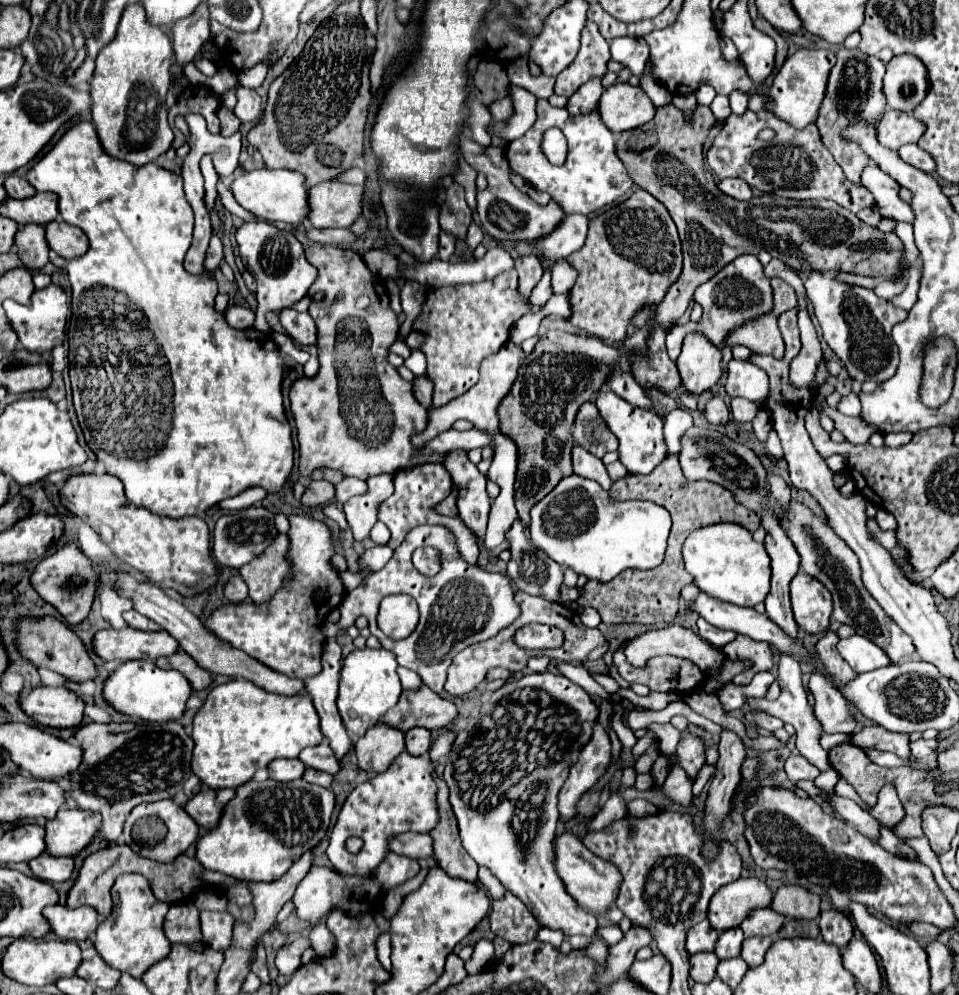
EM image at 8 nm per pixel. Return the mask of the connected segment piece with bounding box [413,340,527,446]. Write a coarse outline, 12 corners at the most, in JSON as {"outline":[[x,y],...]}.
{"outline":[[509,340],[481,362],[473,388],[429,408],[423,446],[459,418],[487,434],[497,430],[497,404],[527,354]]}

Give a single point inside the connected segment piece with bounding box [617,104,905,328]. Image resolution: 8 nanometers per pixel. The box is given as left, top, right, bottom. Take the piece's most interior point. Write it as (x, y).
(665, 156)

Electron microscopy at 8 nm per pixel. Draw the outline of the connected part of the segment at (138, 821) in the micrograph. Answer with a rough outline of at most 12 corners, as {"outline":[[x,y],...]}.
{"outline":[[173,800],[139,804],[127,818],[133,850],[173,862],[199,824]]}

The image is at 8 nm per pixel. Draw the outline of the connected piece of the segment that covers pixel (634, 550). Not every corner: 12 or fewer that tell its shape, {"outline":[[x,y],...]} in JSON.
{"outline":[[571,474],[531,544],[587,580],[659,566],[671,516]]}

